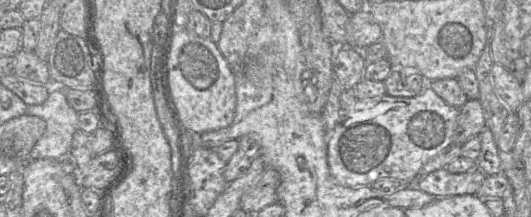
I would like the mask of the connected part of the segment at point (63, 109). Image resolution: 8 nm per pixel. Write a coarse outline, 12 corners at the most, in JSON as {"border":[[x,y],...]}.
{"border":[[49,87],[47,100],[26,113],[46,130],[29,160],[69,155],[79,113],[63,88]]}

